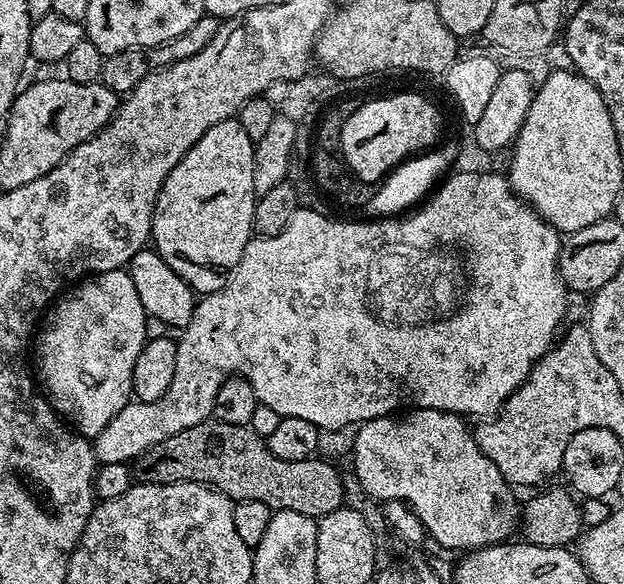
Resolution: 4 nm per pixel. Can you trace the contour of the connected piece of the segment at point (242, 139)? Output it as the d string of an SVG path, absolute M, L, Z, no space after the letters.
M227 118L214 124L214 128L210 128L210 132L206 132L206 136L202 136L202 140L198 140L182 160L178 160L158 192L152 213L151 245L197 295L213 294L224 287L230 271L238 260L242 260L242 252L254 236L252 221L258 197L254 188L255 155L255 145L250 136L246 136L239 120Z

